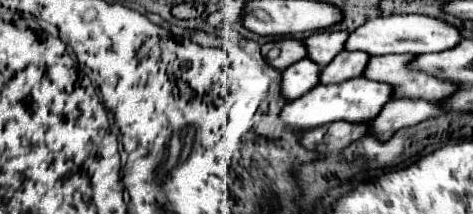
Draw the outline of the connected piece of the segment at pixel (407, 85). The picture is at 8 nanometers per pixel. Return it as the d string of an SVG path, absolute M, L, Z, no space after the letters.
M386 54L386 56L370 56L362 76L368 80L384 82L392 86L394 98L410 98L410 100L440 100L442 96L450 96L456 92L456 84L438 84L438 80L430 80L430 76L422 76L422 72L410 72L406 68L406 60L410 56Z

